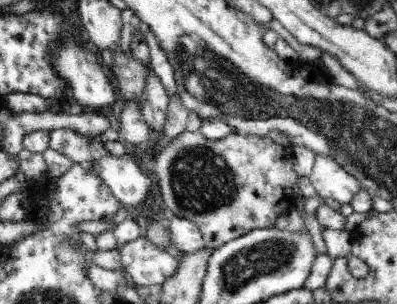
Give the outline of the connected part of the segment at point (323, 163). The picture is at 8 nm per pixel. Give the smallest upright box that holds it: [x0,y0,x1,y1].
[309,155,360,205]

